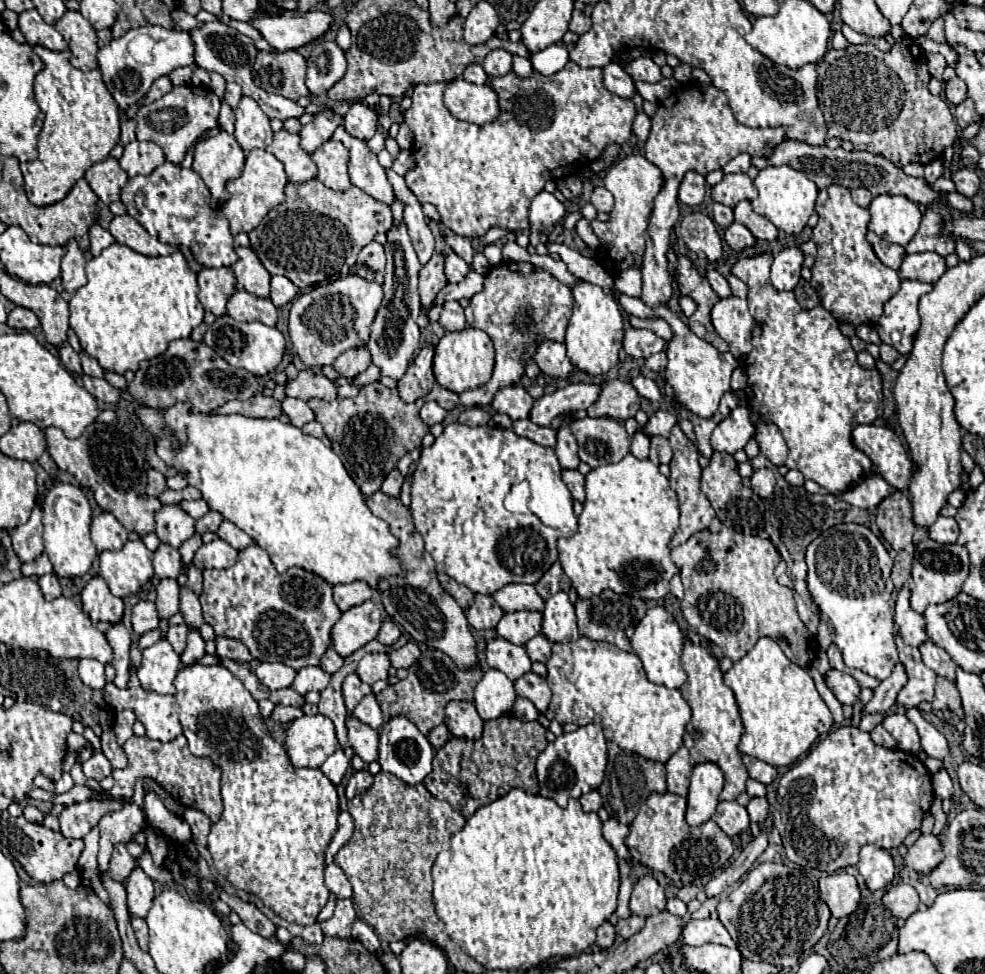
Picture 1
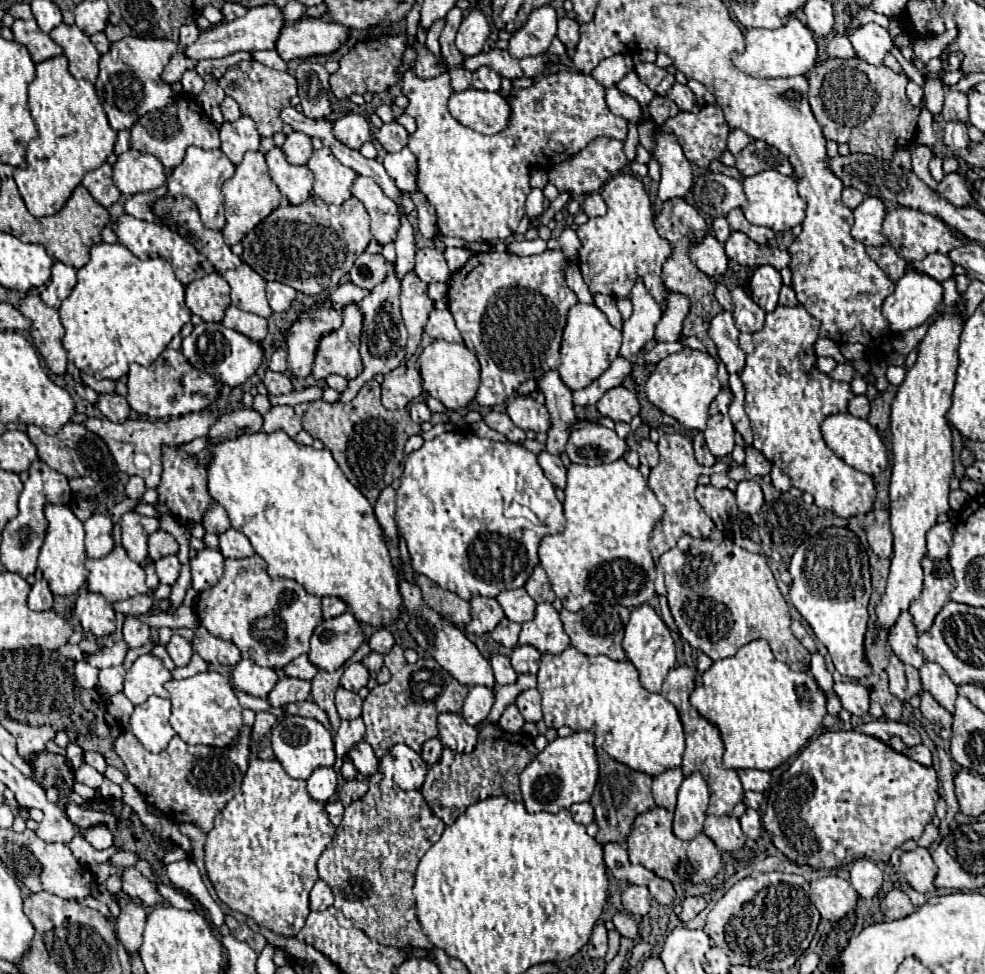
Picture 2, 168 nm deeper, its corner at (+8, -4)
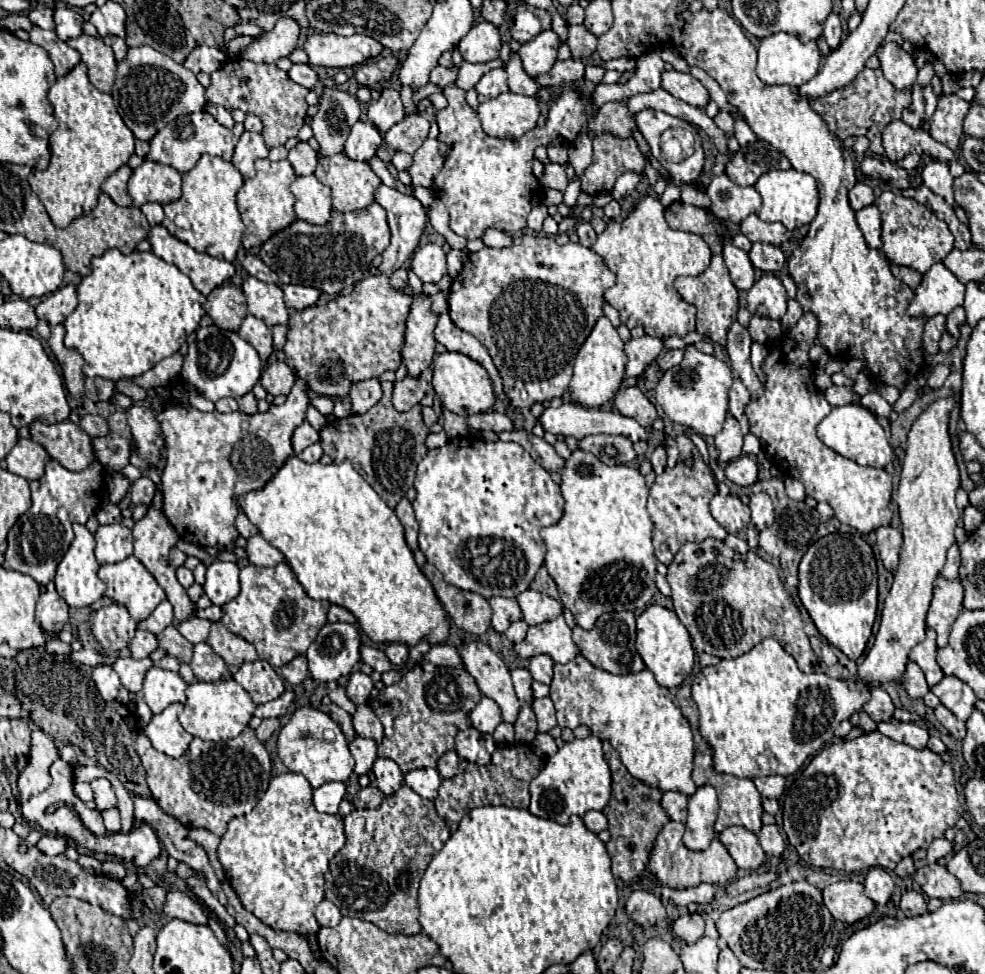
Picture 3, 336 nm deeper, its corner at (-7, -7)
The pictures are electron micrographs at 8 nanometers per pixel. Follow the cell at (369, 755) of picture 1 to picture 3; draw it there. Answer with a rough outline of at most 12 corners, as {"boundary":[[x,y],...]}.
{"boundary":[[386,757],[372,767],[376,785],[392,795],[402,785],[400,767]]}

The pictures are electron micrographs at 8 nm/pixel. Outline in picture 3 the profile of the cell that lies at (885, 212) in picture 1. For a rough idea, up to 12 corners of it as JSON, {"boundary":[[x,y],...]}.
{"boundary":[[878,205],[856,211],[868,247],[882,247],[882,213]]}

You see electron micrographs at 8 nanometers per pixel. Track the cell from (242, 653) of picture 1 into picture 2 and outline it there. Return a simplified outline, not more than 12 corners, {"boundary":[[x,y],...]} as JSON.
{"boundary":[[195,628],[193,650],[207,664],[235,666],[241,660],[233,642]]}

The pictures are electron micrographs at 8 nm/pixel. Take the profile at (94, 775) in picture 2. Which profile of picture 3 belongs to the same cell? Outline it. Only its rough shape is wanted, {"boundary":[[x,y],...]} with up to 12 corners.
{"boundary":[[94,779],[94,801],[98,811],[116,803],[108,779]]}

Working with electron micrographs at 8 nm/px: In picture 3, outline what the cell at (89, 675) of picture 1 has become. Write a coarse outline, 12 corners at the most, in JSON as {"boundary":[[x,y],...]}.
{"boundary":[[110,665],[94,667],[104,701],[116,699],[120,677]]}

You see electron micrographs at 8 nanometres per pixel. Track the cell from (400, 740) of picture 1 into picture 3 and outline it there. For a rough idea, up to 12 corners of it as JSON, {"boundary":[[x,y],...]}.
{"boundary":[[432,767],[412,769],[404,783],[424,799],[436,799],[442,777]]}

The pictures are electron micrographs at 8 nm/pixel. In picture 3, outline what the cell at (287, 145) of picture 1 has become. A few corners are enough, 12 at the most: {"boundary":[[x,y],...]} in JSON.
{"boundary":[[298,175],[290,191],[298,219],[328,223],[330,187]]}

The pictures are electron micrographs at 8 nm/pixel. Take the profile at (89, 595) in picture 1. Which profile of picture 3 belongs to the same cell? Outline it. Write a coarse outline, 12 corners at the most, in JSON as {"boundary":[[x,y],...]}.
{"boundary":[[122,605],[92,613],[92,633],[106,651],[128,645],[130,615]]}

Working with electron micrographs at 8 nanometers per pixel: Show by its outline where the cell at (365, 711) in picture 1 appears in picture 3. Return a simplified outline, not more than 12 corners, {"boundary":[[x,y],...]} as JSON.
{"boundary":[[356,735],[350,753],[354,773],[364,775],[376,761],[376,741]]}

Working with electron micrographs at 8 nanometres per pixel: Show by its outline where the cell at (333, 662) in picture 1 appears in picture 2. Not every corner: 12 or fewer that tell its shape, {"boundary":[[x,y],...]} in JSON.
{"boundary":[[299,656],[283,668],[285,676],[311,680],[317,668],[307,656]]}

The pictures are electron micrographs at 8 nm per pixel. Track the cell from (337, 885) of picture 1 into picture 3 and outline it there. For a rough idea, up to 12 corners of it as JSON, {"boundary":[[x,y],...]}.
{"boundary":[[332,901],[316,907],[316,919],[322,927],[336,927],[342,919]]}

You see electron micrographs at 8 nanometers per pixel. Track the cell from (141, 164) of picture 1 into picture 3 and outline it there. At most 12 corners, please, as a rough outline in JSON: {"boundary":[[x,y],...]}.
{"boundary":[[150,159],[128,181],[134,205],[170,203],[182,195],[182,175]]}

